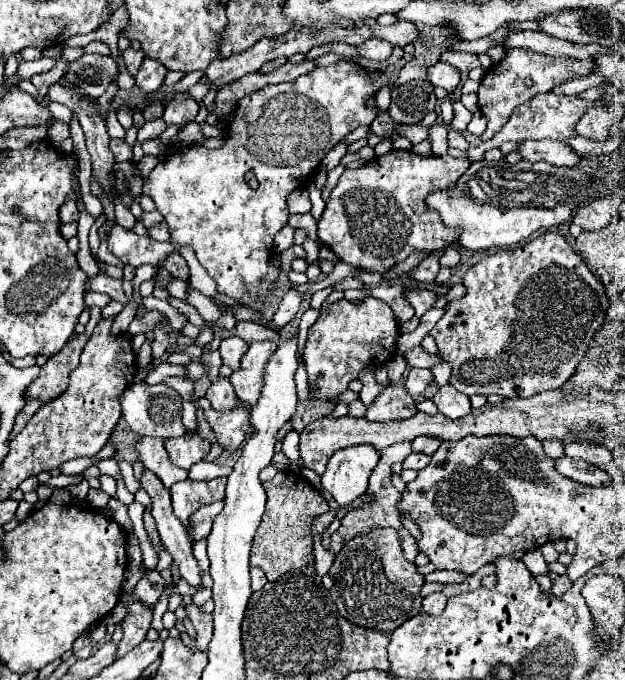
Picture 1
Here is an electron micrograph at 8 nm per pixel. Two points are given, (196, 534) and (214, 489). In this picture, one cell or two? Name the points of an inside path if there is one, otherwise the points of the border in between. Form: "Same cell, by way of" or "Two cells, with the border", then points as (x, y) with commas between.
Two cells, with the border (187, 527), (189, 516), (193, 514), (194, 511), (199, 510), (201, 506), (206, 506), (212, 504), (213, 502), (224, 500)

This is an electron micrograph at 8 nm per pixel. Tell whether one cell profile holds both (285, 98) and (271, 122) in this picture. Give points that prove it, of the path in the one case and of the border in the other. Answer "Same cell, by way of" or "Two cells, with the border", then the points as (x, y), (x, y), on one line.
Same cell, by way of (277, 110)

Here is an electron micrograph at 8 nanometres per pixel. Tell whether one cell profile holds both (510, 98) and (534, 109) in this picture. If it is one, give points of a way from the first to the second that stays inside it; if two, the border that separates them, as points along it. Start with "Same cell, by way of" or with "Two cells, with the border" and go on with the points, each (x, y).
Two cells, with the border (479, 141), (491, 140), (500, 132), (503, 126), (511, 119), (517, 106), (532, 100), (539, 94), (553, 91)

